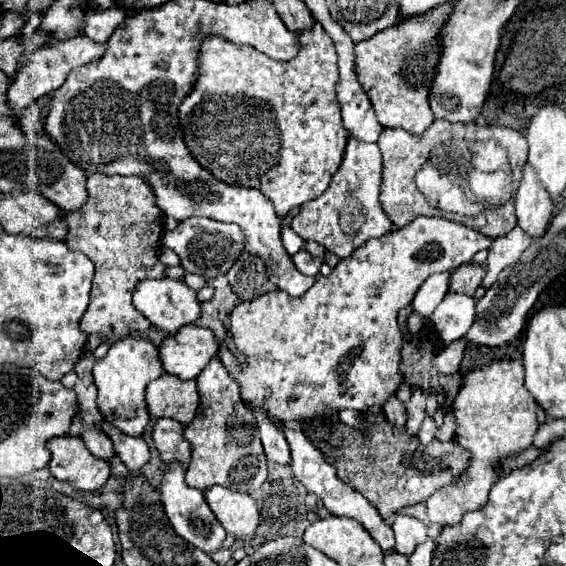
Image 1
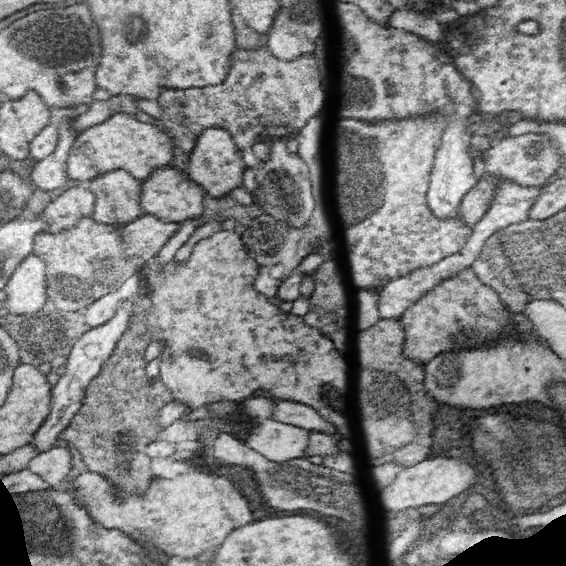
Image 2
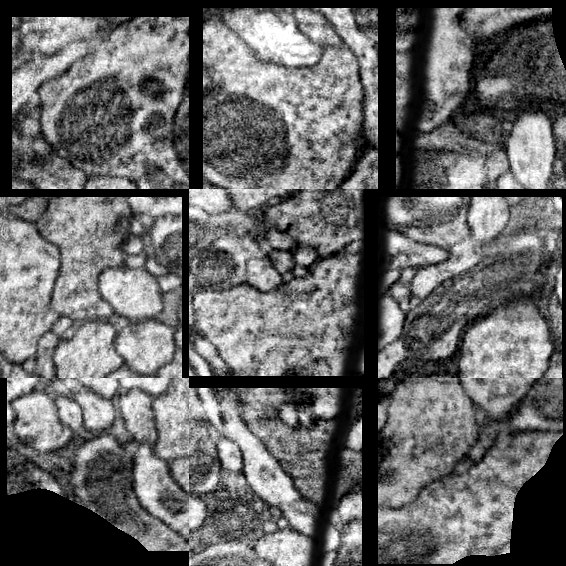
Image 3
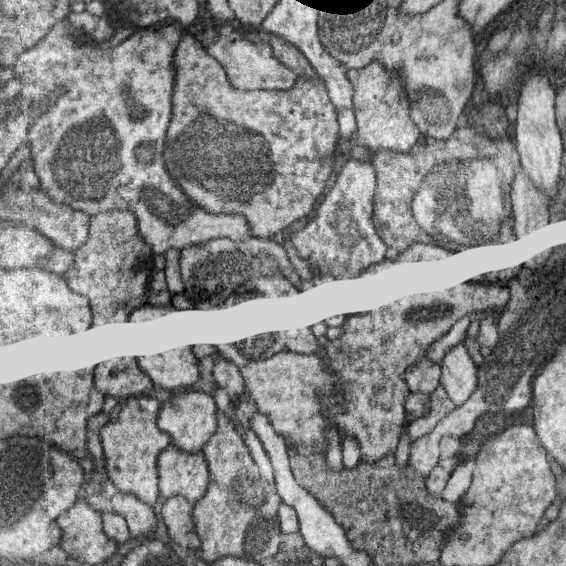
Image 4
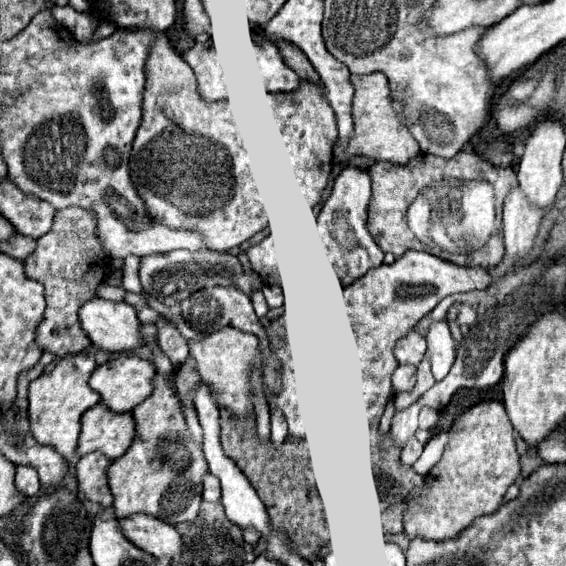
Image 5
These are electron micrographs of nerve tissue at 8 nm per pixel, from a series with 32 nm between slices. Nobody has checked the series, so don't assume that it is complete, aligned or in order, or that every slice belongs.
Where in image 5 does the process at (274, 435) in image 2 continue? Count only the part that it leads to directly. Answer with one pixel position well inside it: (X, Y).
(439, 341)

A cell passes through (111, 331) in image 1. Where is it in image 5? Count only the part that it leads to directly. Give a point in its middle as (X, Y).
(69, 261)

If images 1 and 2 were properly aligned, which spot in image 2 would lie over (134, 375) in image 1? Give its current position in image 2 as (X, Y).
(128, 155)

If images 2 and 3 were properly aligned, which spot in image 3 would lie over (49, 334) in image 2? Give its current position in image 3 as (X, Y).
(236, 509)

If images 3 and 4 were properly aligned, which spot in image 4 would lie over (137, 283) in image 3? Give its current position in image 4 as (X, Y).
(176, 354)

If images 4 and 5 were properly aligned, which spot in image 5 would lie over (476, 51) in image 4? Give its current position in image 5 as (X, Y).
(495, 93)

